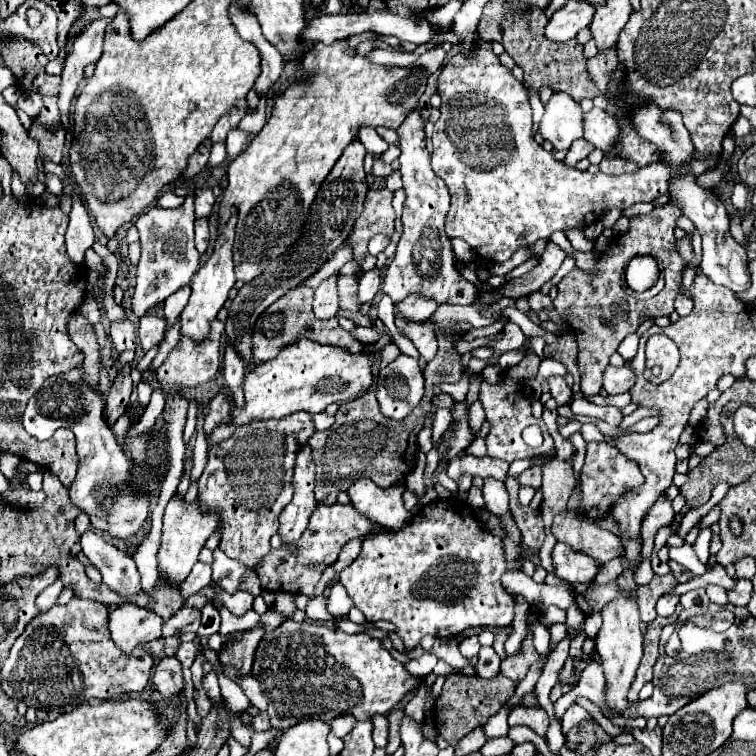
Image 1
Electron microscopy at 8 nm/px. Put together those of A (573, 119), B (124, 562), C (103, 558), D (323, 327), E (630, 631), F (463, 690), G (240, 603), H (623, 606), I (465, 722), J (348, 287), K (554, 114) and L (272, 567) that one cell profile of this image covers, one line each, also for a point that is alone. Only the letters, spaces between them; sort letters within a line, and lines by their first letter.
A K
B C
D
E H
F I
G
J
L

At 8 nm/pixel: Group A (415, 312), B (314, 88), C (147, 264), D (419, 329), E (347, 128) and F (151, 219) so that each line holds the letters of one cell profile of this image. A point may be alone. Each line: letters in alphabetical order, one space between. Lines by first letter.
A
B E
C F
D

